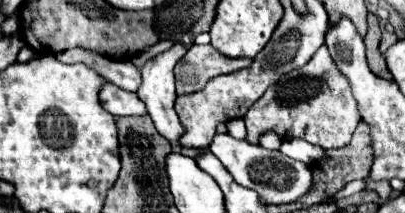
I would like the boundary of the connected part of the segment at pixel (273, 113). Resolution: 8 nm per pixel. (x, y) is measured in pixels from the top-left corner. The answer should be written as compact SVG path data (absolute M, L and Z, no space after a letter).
M323 45L307 65L293 69L271 85L265 95L247 111L247 141L257 143L265 131L275 131L279 137L301 137L325 149L345 147L361 117L357 115L357 101L353 99L349 81L333 63L327 47Z

